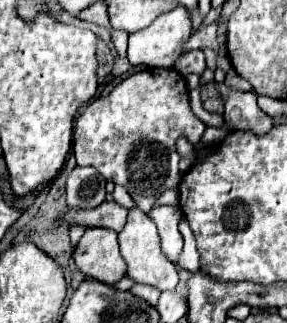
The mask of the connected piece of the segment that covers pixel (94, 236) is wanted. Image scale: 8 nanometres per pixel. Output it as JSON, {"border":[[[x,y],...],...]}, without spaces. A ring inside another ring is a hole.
{"border":[[[87,228],[73,250],[75,266],[103,284],[113,286],[125,276],[125,260],[119,254],[117,234],[103,228]]]}

